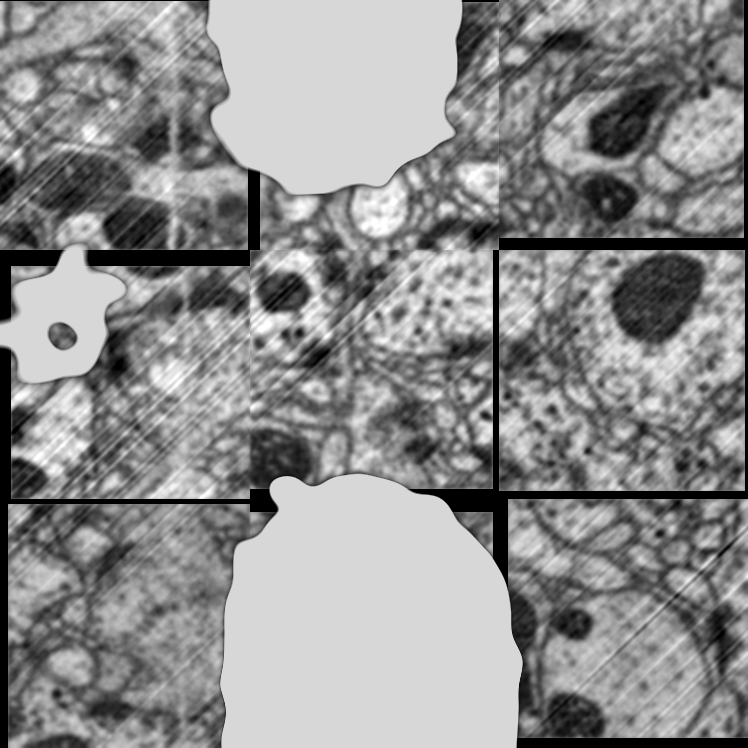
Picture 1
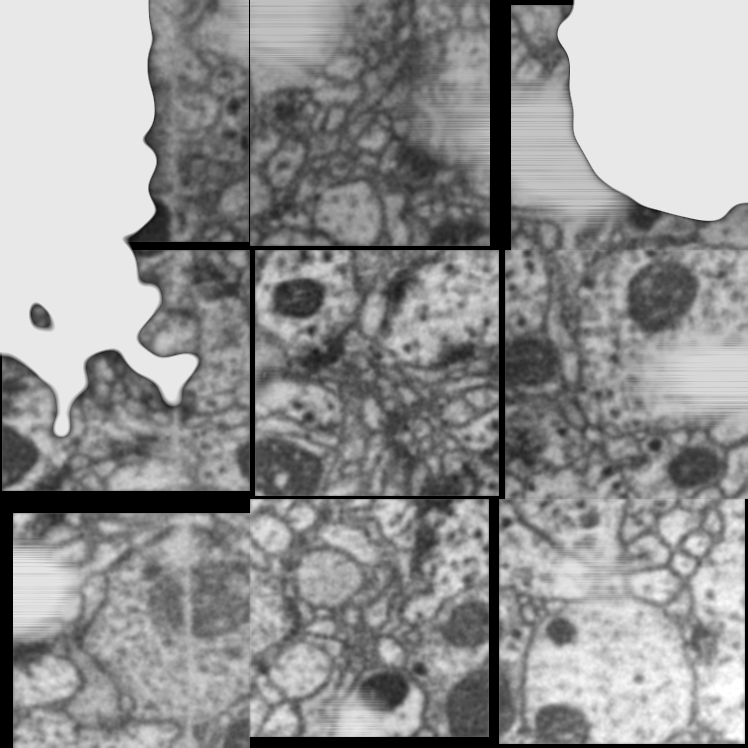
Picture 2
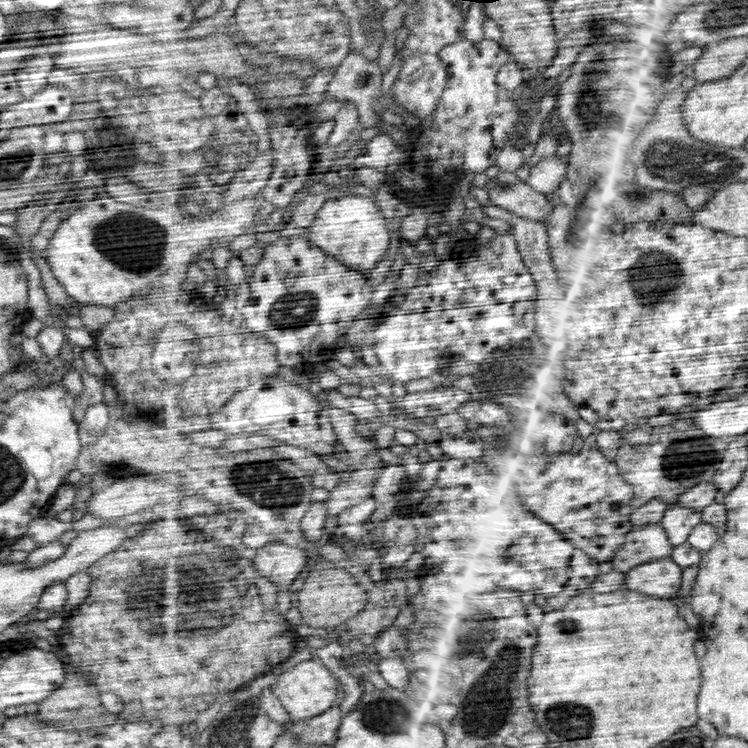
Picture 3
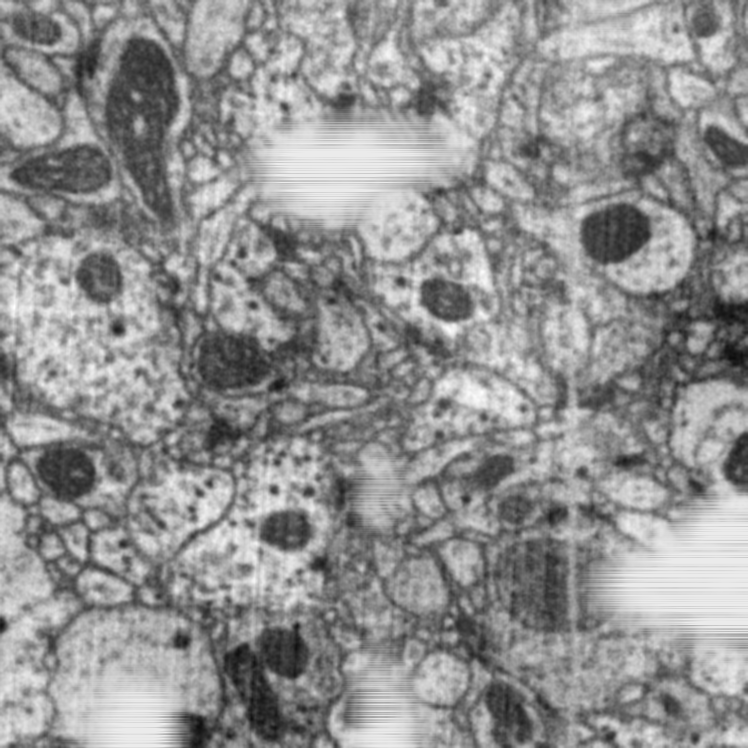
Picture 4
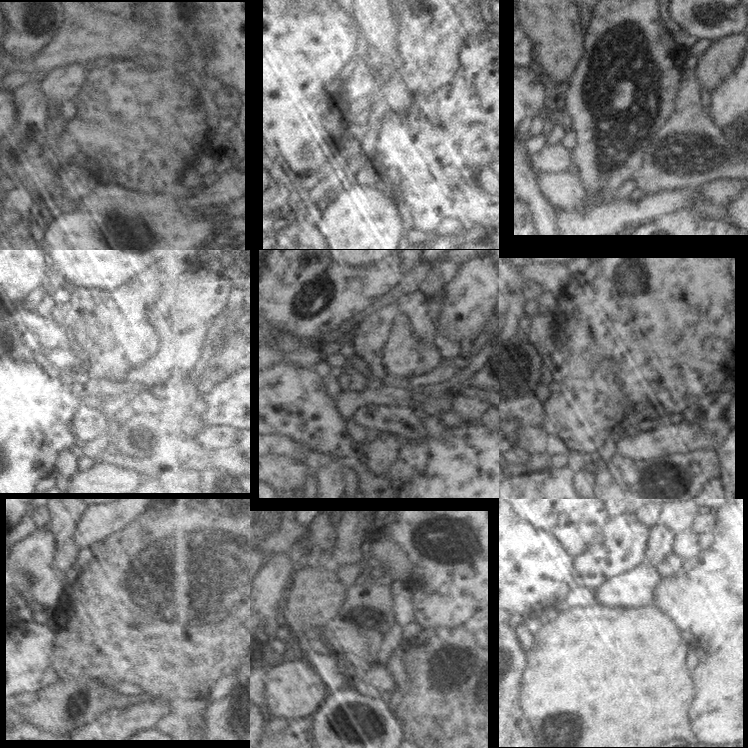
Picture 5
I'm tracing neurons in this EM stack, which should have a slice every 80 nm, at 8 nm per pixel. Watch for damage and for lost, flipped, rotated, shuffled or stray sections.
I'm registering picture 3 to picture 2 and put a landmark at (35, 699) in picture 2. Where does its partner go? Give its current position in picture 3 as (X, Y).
(19, 695)

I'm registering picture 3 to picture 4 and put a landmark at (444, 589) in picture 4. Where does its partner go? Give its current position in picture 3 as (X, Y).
(300, 599)

